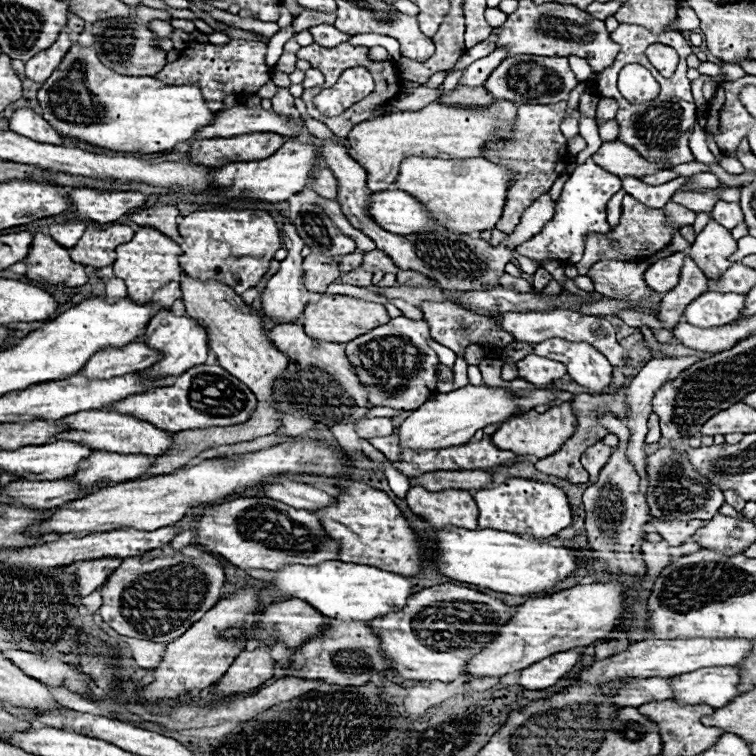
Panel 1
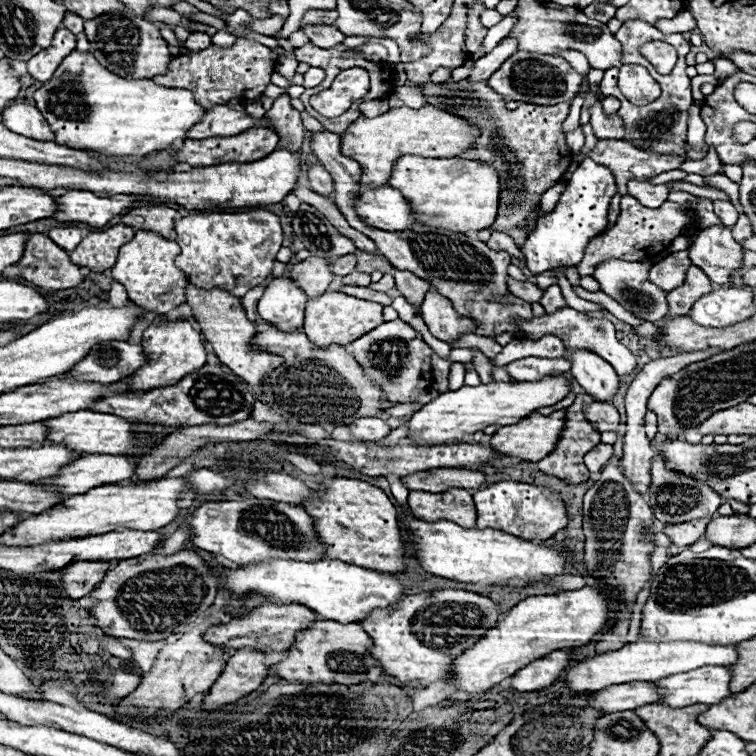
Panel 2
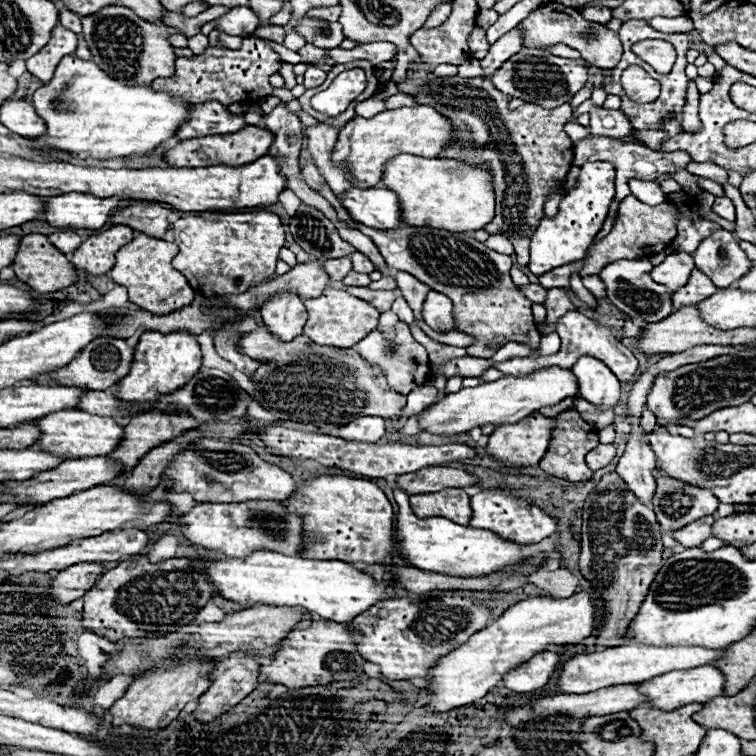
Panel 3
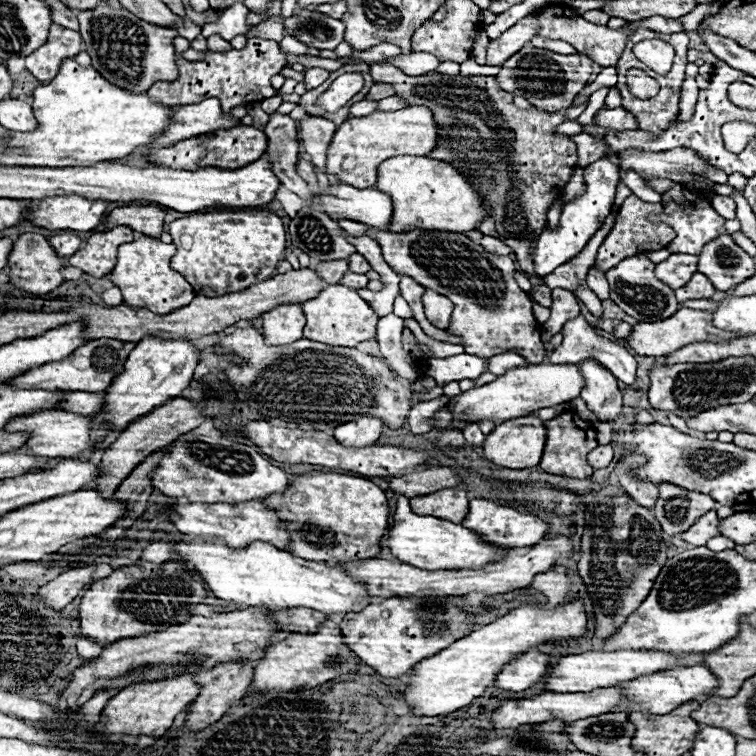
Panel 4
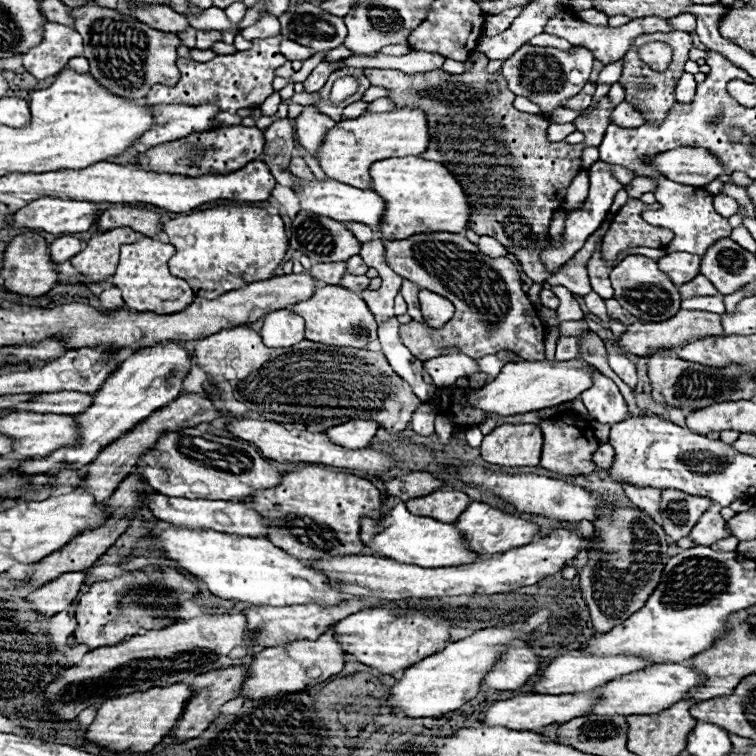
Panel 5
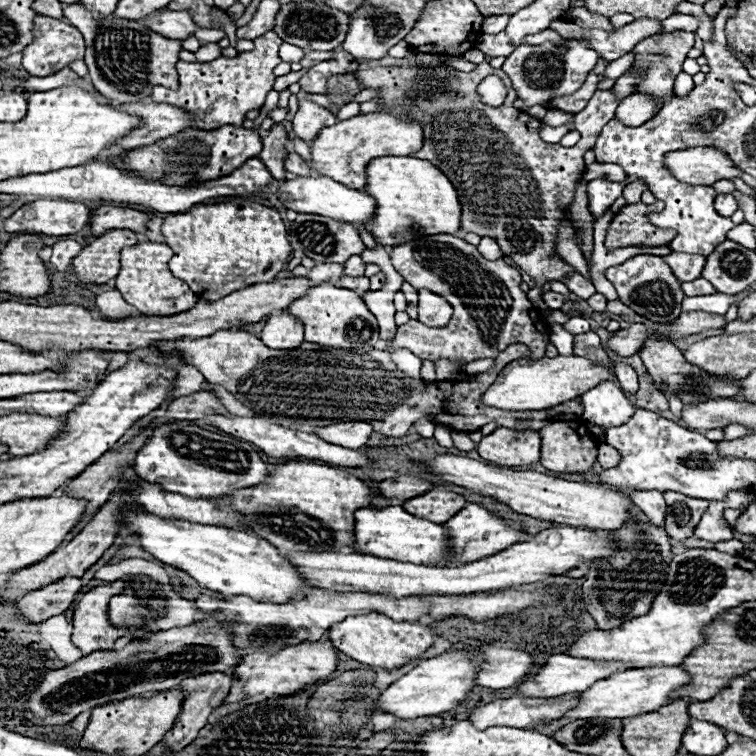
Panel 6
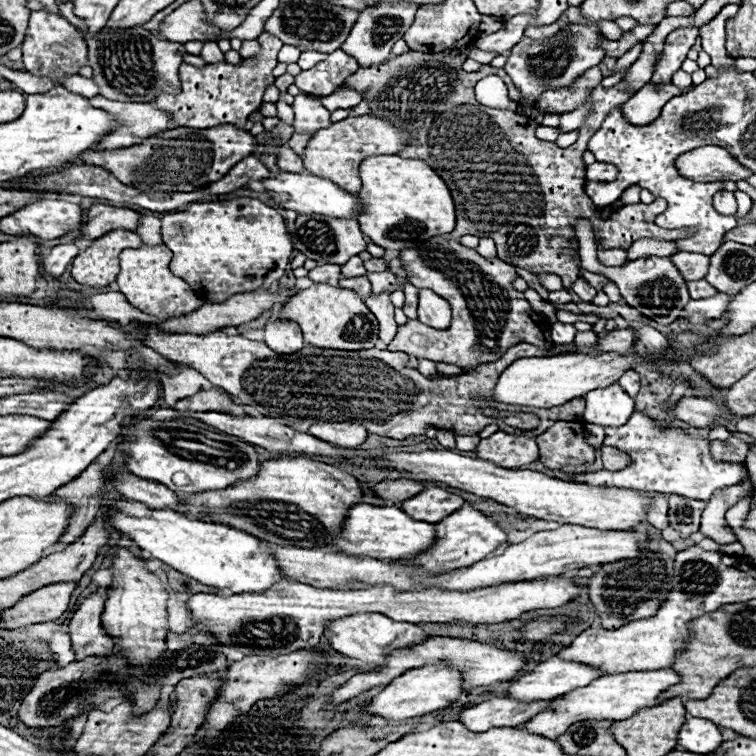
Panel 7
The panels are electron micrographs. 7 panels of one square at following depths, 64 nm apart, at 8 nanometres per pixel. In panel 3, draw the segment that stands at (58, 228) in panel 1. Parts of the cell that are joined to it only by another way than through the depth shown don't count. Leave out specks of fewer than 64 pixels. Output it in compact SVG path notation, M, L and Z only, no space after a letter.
M64 230L64 232L54 232L48 236L50 242L64 254L72 254L80 244L82 244L82 238L72 232L72 230Z

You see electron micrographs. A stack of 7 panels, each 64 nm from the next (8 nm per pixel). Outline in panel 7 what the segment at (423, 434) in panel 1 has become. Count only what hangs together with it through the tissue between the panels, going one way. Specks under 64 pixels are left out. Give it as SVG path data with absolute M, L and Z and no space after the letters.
M604 352L602 356L586 356L586 354L558 354L558 356L542 356L542 358L520 358L512 362L498 378L498 384L492 390L494 402L514 404L514 406L532 406L532 408L554 408L566 404L574 398L584 396L594 388L604 388L606 384L614 384L620 374L634 368L636 362L646 362L636 352L622 356L616 352Z

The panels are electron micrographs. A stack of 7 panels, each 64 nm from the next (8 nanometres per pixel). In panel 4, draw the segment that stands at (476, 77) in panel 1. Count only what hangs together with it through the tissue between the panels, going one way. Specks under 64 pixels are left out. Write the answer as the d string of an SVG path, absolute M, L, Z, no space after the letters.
M538 10L528 14L524 20L516 22L500 38L496 38L496 40L492 40L488 44L486 66L500 66L500 64L504 64L504 60L508 60L508 56L514 56L520 48L524 48L526 42L532 40L532 36L536 34L536 20L532 20L532 16L536 16L536 12Z

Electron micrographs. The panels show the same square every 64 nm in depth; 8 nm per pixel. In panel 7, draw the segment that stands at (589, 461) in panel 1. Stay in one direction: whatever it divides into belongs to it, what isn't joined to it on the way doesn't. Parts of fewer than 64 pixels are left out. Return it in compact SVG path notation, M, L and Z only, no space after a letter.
M602 446L602 462L604 462L604 468L616 470L616 468L624 468L624 464L628 464L628 456L612 446Z

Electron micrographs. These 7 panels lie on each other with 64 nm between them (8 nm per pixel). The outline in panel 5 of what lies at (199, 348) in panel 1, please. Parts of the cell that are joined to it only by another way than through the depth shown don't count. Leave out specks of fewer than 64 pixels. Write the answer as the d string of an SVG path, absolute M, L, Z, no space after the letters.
M170 342L166 346L154 344L134 350L134 354L126 362L122 362L122 366L116 372L112 372L104 382L104 386L96 392L92 408L88 408L82 414L76 414L76 422L82 428L80 444L76 448L64 448L60 452L54 452L52 456L46 458L30 458L16 470L14 476L18 474L36 476L36 490L40 490L48 482L48 476L60 472L64 464L72 464L76 468L90 464L108 444L112 444L112 440L126 434L132 426L150 416L154 410L176 400L182 392L182 384L190 368L192 368L190 352L176 342Z

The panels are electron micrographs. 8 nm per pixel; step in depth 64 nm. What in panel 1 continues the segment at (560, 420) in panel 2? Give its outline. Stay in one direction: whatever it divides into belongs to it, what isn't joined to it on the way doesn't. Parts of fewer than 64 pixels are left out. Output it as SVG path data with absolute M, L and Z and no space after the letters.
M564 402L560 406L552 406L548 412L538 414L534 410L528 412L518 412L510 416L494 434L492 442L498 448L512 450L518 456L536 456L536 458L546 458L554 452L560 450L560 446L574 434L576 430L576 414L572 412L572 402Z

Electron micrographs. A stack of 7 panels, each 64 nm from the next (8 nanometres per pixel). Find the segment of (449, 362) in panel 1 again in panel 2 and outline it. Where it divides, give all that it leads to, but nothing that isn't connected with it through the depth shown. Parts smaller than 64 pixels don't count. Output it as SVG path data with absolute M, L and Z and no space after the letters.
M418 330L418 331L422 334L423 340L431 348L434 349L437 355L439 355L441 358L444 359L450 356L450 351L452 349L452 346L436 339L434 336L430 334L429 330Z

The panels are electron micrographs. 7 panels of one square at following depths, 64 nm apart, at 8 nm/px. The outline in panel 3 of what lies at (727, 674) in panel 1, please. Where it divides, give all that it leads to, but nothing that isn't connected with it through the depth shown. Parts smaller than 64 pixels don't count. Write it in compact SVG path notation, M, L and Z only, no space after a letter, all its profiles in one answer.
M706 664L706 666L698 666L698 668L690 668L690 670L676 670L676 672L668 672L664 676L658 676L656 680L646 680L646 682L640 682L638 688L648 696L648 704L646 706L654 706L654 708L660 708L660 710L674 710L674 708L680 708L680 706L686 706L686 704L692 704L692 702L708 702L712 698L718 698L718 696L724 696L724 674L712 666L712 664Z

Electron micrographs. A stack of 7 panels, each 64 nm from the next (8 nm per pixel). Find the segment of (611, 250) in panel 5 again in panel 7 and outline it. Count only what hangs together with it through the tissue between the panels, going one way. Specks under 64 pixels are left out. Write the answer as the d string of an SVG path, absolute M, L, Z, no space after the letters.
M472 46L440 54L410 50L384 64L360 68L346 80L352 90L364 92L364 100L372 108L370 114L394 120L398 128L414 134L412 146L398 154L428 162L444 178L456 204L456 228L450 236L460 238L464 234L474 234L478 238L492 238L500 260L508 260L508 264L526 268L532 274L556 274L562 278L564 286L570 288L578 278L578 264L568 252L568 238L574 232L576 218L588 218L592 222L594 232L602 236L604 248L630 248L638 238L678 240L690 234L690 230L664 230L654 224L654 218L664 212L664 200L660 198L652 204L640 202L624 206L614 212L612 218L600 220L600 210L584 194L586 164L582 162L582 154L588 150L588 140L602 126L604 118L616 106L624 104L632 92L626 92L622 84L612 88L598 86L602 74L598 68L590 68L572 84L572 88L540 96L536 102L538 110L560 114L582 108L592 92L590 114L578 128L580 138L570 148L560 148L534 136L538 126L534 120L512 110L492 110L476 102L474 84L488 74L498 74L502 78L510 100L520 102L522 96L503 68L482 66L478 72L464 72L458 68L458 64L466 60L470 48Z

